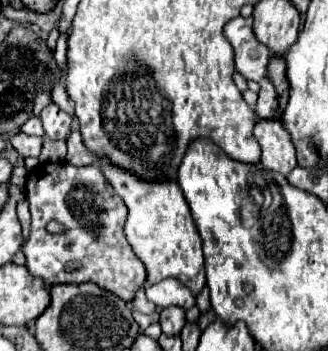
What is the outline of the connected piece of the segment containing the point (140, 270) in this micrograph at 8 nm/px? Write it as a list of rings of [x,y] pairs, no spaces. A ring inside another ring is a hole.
[[[47,162],[39,164],[35,170],[27,176],[27,202],[31,210],[31,234],[23,242],[21,252],[27,260],[27,270],[33,274],[33,278],[41,278],[45,284],[81,284],[81,282],[93,282],[101,286],[103,290],[109,290],[111,294],[117,294],[121,300],[131,302],[139,288],[143,288],[147,280],[147,270],[143,262],[133,254],[133,248],[129,246],[125,238],[125,218],[127,218],[127,206],[121,202],[113,186],[109,186],[109,180],[101,174],[101,168],[95,164],[75,168],[67,162]],[[49,220],[57,220],[61,226],[65,226],[65,232],[51,234],[47,232]],[[69,262],[77,262],[79,268],[67,270]]]

